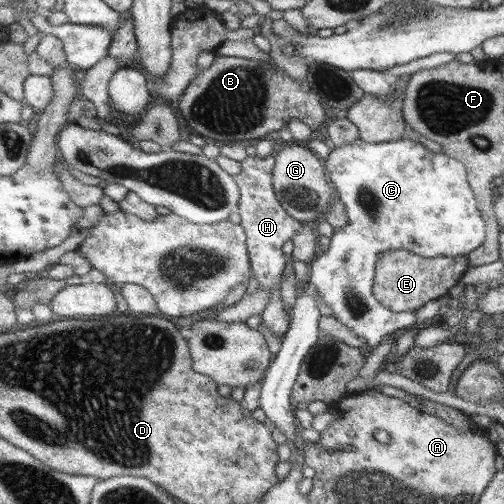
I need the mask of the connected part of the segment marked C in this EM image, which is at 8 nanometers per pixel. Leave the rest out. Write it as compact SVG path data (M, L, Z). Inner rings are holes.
M407 136L397 141L375 144L357 139L333 148L324 161L336 196L343 203L347 222L340 229L334 229L323 253L308 262L306 288L315 291L321 302L329 306L331 316L337 322L346 326L355 336L364 338L368 347L376 347L383 336L416 322L415 310L395 313L374 297L374 266L379 254L386 250L406 250L423 258L466 255L483 242L485 224L475 208L462 163L447 155L435 154L407 139Z

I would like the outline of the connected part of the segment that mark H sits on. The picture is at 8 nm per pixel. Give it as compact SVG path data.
M274 154L263 157L246 157L240 162L241 172L233 176L238 186L237 214L240 225L246 235L246 250L249 252L250 274L255 277L259 290L268 293L268 303L260 314L264 325L282 340L283 333L287 330L289 312L284 310L280 299L280 282L282 272L286 268L286 256L281 252L281 245L289 240L296 230L303 224L291 218L282 208L280 202L275 198L272 189L272 168L274 165Z

